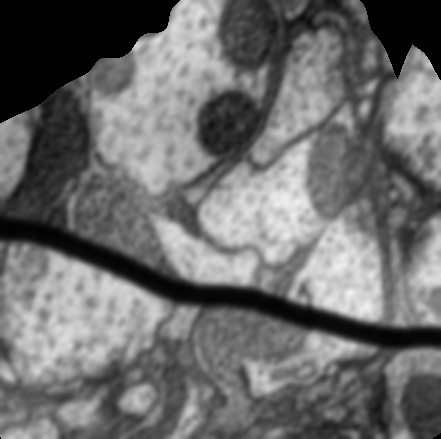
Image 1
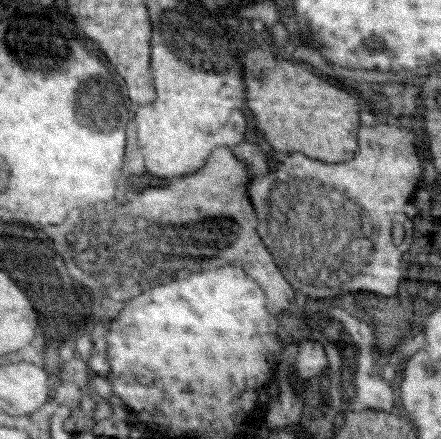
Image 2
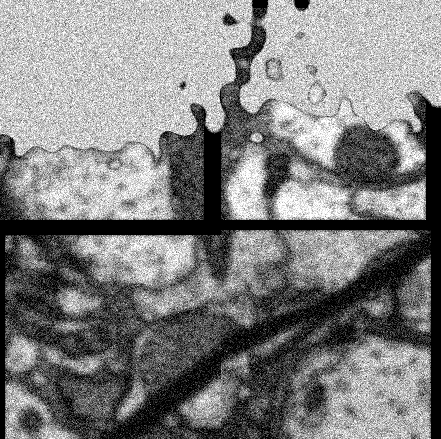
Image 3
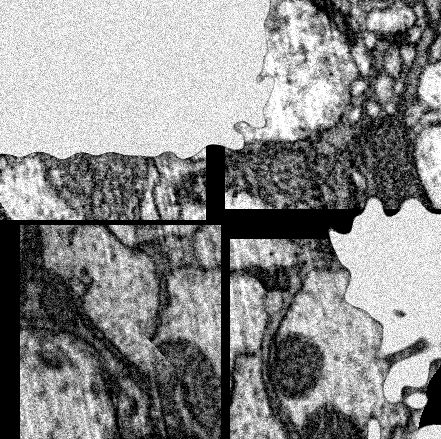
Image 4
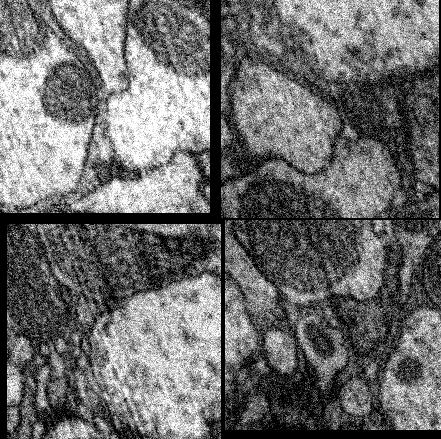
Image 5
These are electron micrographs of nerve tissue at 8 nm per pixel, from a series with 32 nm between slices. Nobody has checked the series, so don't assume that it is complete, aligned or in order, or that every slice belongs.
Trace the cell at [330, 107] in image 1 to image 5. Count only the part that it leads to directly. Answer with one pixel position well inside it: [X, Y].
[89, 0]

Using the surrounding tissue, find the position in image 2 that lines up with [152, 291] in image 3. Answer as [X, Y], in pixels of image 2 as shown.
[265, 298]

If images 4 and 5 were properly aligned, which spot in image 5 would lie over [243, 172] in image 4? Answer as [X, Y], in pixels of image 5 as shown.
[172, 252]

